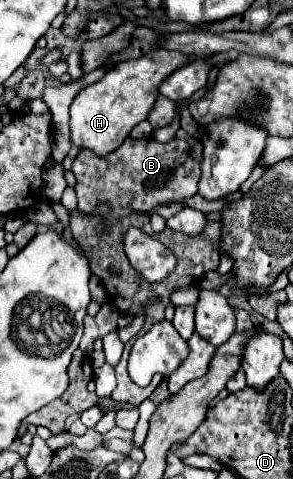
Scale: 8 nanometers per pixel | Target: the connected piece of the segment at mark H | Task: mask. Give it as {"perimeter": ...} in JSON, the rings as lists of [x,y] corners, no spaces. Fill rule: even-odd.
{"perimeter":[[[154,49],[140,59],[122,61],[106,75],[82,89],[70,107],[70,143],[78,149],[90,149],[94,155],[108,155],[130,135],[130,131],[148,117],[158,93],[158,85],[176,69],[186,65],[186,55],[178,51]]]}

